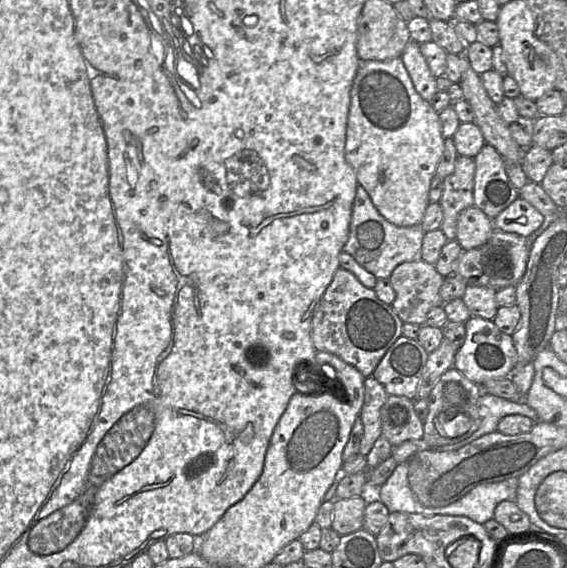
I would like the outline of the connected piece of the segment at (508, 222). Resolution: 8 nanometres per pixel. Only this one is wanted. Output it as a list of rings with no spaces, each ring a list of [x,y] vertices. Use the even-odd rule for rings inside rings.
[[[517,197],[492,221],[494,228],[528,237],[543,223],[544,216],[530,203]]]

